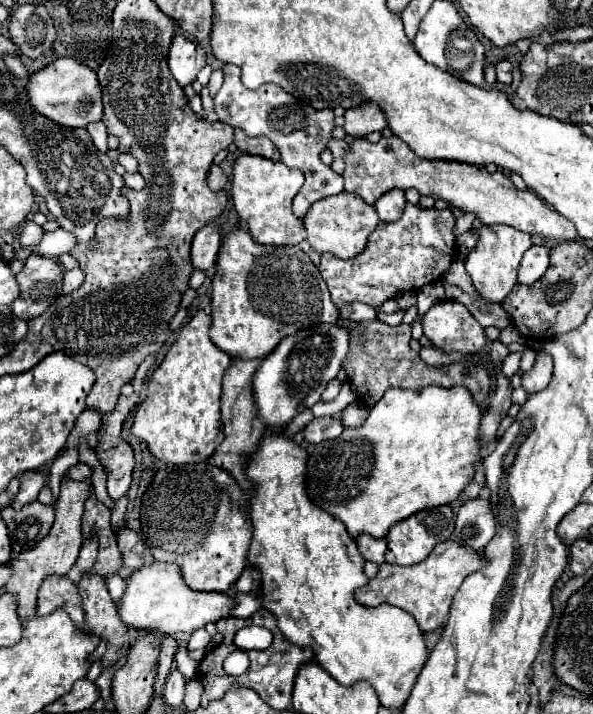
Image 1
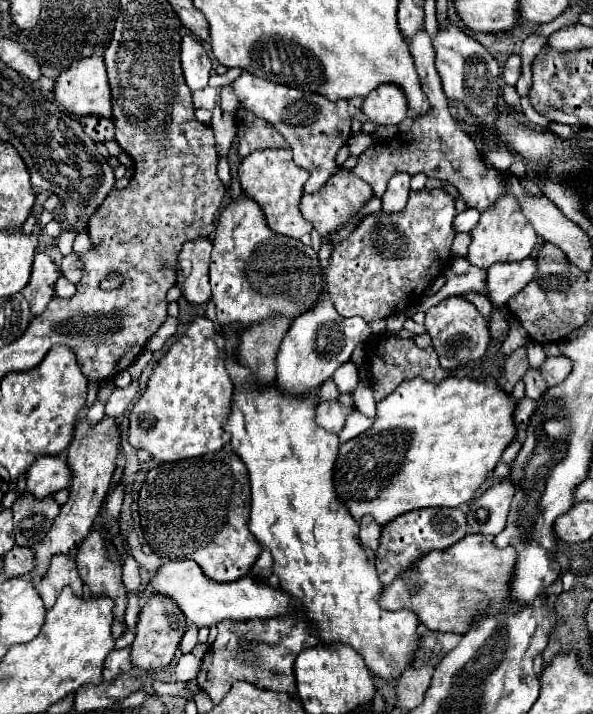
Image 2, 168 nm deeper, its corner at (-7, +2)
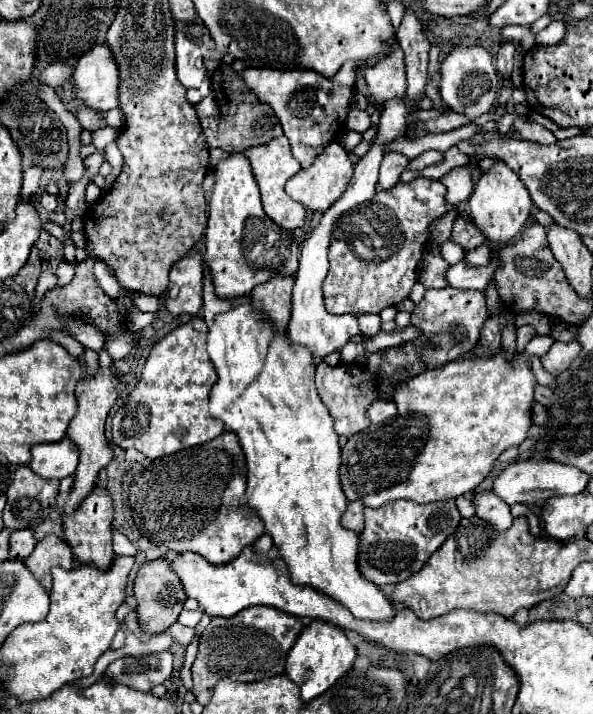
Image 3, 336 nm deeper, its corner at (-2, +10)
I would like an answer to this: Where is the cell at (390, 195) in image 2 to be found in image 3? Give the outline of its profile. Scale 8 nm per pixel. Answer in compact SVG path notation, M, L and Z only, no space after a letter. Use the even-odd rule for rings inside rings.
M398 152L384 154L384 160L380 164L380 182L378 182L378 188L380 190L394 188L396 182L400 182L400 174L406 168L408 168L408 158L404 154L398 154Z

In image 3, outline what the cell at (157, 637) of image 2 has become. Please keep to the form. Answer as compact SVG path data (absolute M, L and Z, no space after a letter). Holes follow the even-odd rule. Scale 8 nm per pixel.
M166 558L146 562L138 570L138 576L136 576L136 582L134 582L134 596L138 600L138 606L136 606L138 624L148 636L166 632L178 620L178 614L184 610L184 602L186 602L184 588L180 584L178 576L172 572L170 562Z

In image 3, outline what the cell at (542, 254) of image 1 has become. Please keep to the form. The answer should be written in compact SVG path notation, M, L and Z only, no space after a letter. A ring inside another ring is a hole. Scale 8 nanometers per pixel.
M492 258L488 266L478 266L478 268L466 262L458 262L450 266L450 270L446 272L446 280L450 280L452 288L486 292L486 288L494 282L498 268L500 268L500 258Z

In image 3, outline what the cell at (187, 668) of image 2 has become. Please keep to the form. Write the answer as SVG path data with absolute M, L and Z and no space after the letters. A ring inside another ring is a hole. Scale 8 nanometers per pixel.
M180 622L172 624L172 628L170 628L168 632L170 632L170 636L174 638L174 642L178 642L178 644L184 646L184 648L194 640L194 628L186 628L186 626L182 626Z

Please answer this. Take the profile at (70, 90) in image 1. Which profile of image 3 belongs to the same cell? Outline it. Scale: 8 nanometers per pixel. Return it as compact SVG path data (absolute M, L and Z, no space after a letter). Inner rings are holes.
M106 44L80 56L72 74L72 88L76 98L84 100L88 108L108 112L118 106L118 72Z

